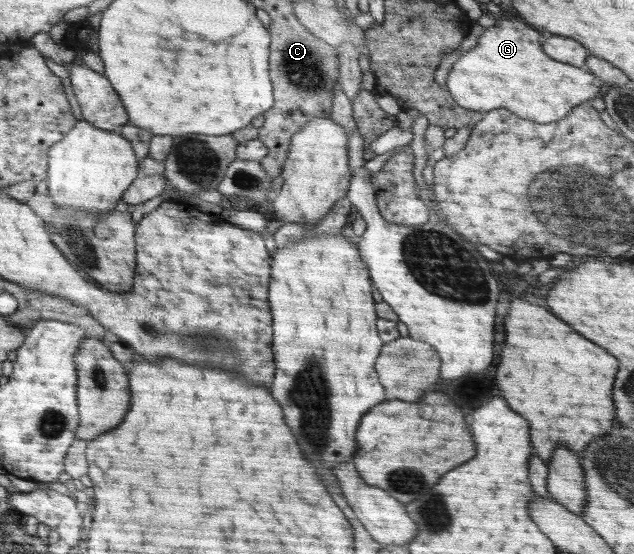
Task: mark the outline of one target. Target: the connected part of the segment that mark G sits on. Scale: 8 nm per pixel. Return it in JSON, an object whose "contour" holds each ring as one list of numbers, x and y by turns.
{"contour":[[498,20,497,24,498,26,485,30,478,44,469,52,462,54,448,73,445,87,462,108,481,111,484,114,497,108,505,108,522,118,530,118,534,122,546,124,546,122,556,122,558,118,566,118,575,106,584,102,590,103,592,98,599,96,602,81,595,74,565,62,558,62,542,52,540,42,544,38,540,40,540,36,544,36,544,33,540,34,518,20]]}

